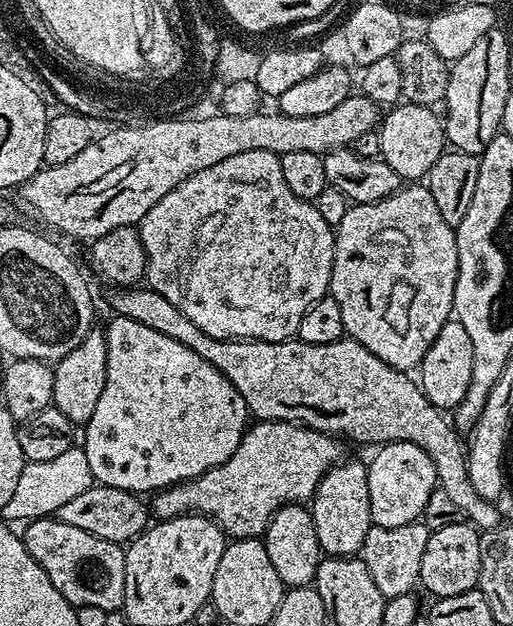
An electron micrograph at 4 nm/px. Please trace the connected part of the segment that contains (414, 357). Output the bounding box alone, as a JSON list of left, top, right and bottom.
[330,184,458,372]

